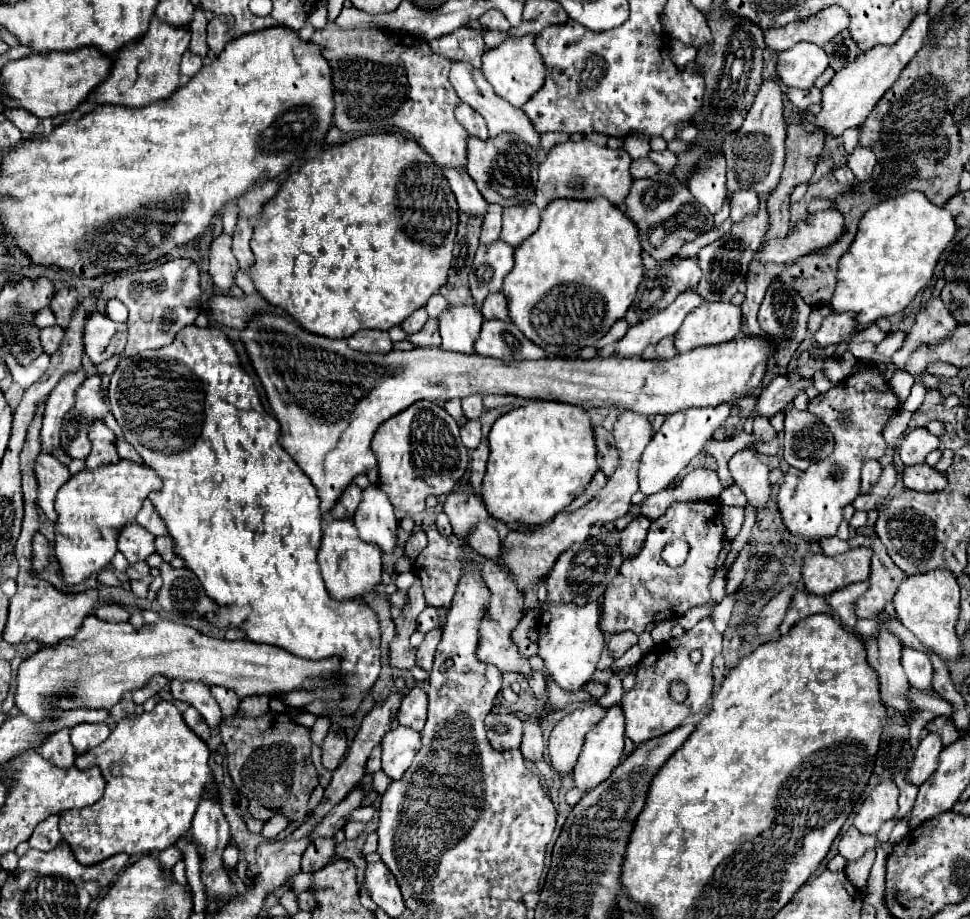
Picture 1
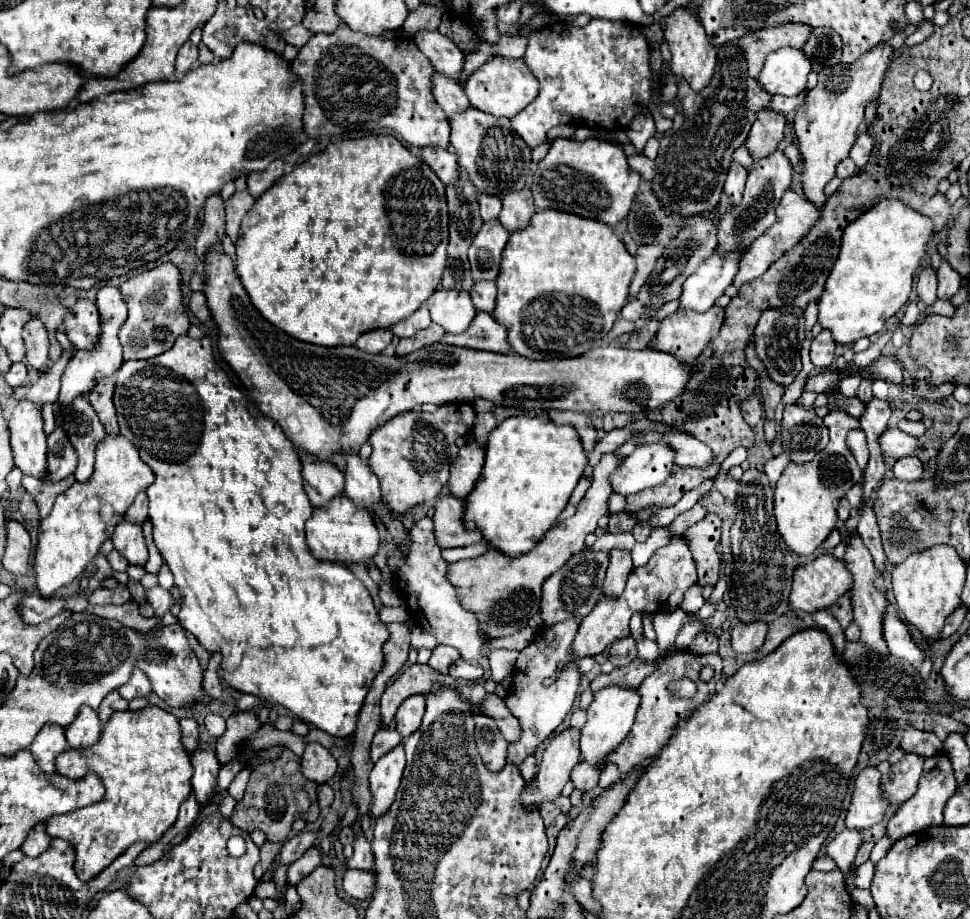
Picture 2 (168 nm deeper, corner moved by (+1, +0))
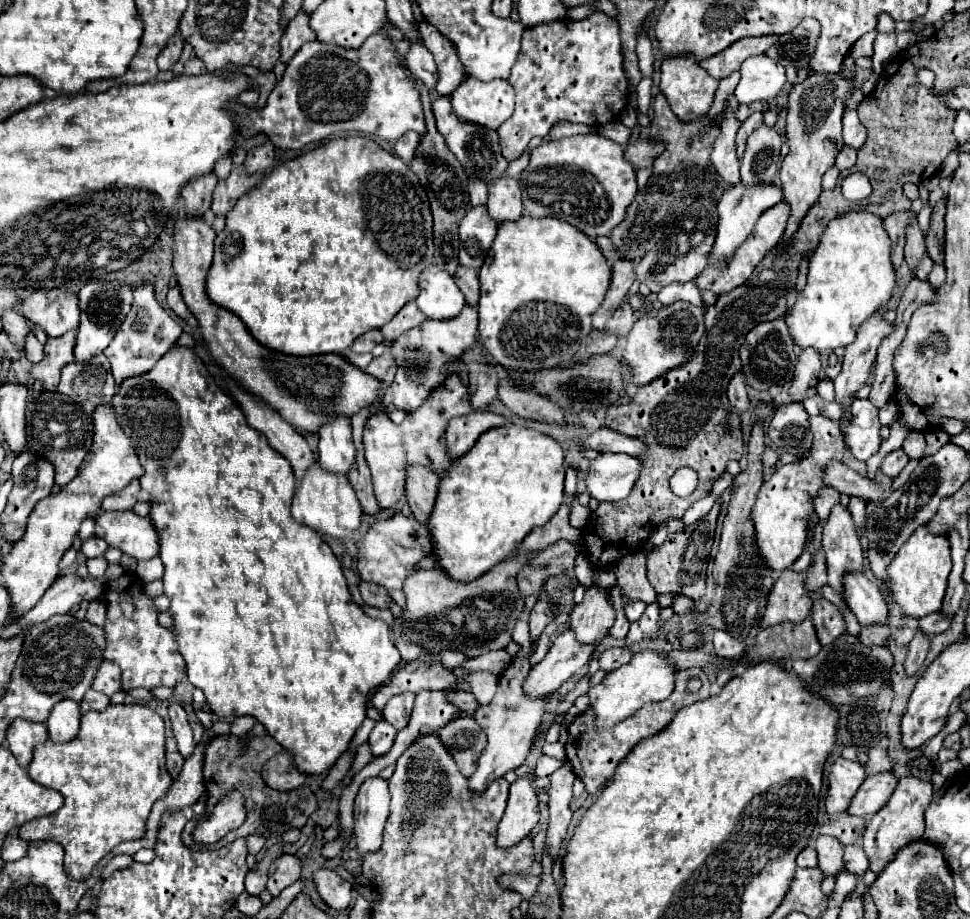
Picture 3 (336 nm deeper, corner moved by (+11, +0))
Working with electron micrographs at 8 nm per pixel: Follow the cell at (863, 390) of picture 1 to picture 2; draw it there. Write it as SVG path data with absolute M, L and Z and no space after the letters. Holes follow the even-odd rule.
M836 408L830 410L824 416L824 424L830 432L830 442L826 446L826 450L820 452L820 456L816 456L812 462L808 464L794 464L790 462L776 488L774 488L774 516L776 516L776 526L784 538L784 542L788 544L790 550L794 550L796 554L816 554L824 540L828 538L828 534L836 528L838 522L838 502L842 500L842 496L862 480L862 470L856 466L856 460L852 458L852 452L846 448L846 434L850 430L860 428L860 420L852 418L846 410Z

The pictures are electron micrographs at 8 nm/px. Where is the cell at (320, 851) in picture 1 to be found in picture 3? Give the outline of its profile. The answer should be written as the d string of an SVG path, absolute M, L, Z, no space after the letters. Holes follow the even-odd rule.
M284 854L278 860L274 860L274 864L268 870L268 884L266 890L276 898L286 886L294 884L300 878L300 870L302 870L302 862L296 856Z

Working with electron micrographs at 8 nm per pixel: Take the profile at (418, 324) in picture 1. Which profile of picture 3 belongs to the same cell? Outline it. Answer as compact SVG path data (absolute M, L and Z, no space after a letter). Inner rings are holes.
M408 302L390 322L386 322L380 330L384 334L386 340L394 340L398 336L402 336L406 330L422 324L426 320L426 316L420 312L420 308L416 306L416 302Z

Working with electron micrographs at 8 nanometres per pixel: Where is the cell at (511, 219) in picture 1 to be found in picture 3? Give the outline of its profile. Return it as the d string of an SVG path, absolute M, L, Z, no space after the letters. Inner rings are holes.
M498 178L488 186L488 214L496 222L518 220L522 216L522 192L514 178Z

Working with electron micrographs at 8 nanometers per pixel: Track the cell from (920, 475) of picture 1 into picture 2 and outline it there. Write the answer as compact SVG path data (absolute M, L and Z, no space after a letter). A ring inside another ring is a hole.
M908 456L908 458L898 458L896 464L894 464L894 476L898 480L906 480L906 482L912 482L912 480L920 480L922 478L922 462L916 458L916 456Z

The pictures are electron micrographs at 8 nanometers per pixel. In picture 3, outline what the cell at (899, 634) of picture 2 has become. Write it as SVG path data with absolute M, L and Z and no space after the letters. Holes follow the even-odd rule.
M862 572L844 574L842 598L862 626L888 620L888 606L880 596L880 588Z

